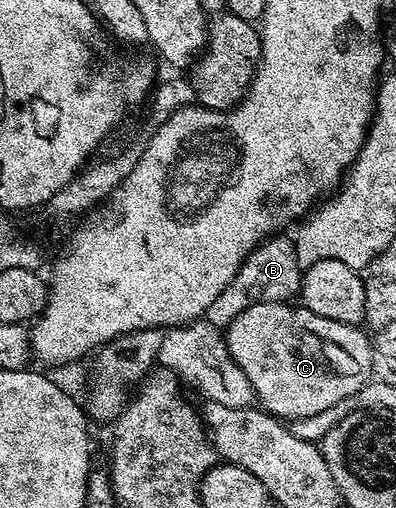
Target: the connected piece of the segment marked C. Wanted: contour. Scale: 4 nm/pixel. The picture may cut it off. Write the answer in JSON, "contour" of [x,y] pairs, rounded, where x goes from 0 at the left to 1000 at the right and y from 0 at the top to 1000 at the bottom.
{"contour":[[[662,594],[626,604],[581,640],[573,640],[566,648],[566,661],[581,703],[606,722],[606,730],[616,730],[616,738],[626,738],[626,754],[636,754],[649,795],[669,811],[679,813],[684,821],[697,821],[715,831],[730,833],[747,825],[808,817],[808,809],[828,809],[828,801],[848,801],[851,797],[881,791],[881,781],[894,781],[902,774],[907,780],[922,768],[924,760],[937,756],[944,730],[939,722],[939,671],[932,661],[922,663],[912,656],[914,652],[907,642],[848,636],[848,628],[818,628],[818,620],[798,620],[788,612],[778,612],[773,606],[755,604],[742,596]]]}

